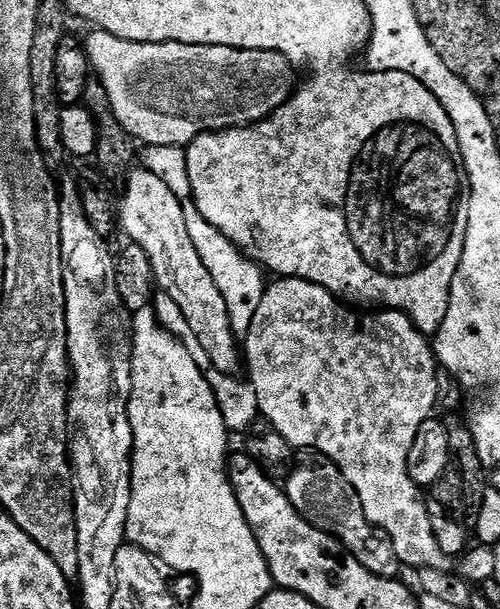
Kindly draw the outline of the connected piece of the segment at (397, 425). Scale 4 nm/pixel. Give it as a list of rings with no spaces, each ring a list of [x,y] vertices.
[[[286,277],[275,281],[271,288],[264,290],[259,297],[257,313],[253,313],[252,325],[250,325],[245,336],[245,371],[249,376],[251,388],[257,393],[260,416],[270,423],[285,441],[289,441],[292,448],[316,447],[318,454],[324,459],[331,460],[337,465],[337,469],[353,485],[353,489],[359,494],[361,505],[365,509],[365,517],[379,530],[383,531],[391,539],[393,549],[397,553],[400,564],[404,568],[415,567],[419,569],[424,566],[423,560],[423,531],[425,535],[425,519],[419,515],[411,515],[411,503],[407,499],[415,499],[421,495],[420,488],[409,477],[407,462],[409,461],[409,449],[413,449],[413,437],[417,437],[417,429],[424,421],[432,418],[435,402],[439,399],[439,379],[435,376],[437,372],[437,360],[432,344],[424,337],[423,333],[416,330],[415,324],[401,311],[388,311],[386,309],[376,310],[374,313],[363,313],[358,315],[358,310],[344,305],[335,296],[330,295],[321,285],[313,285],[304,279],[288,279]]]

